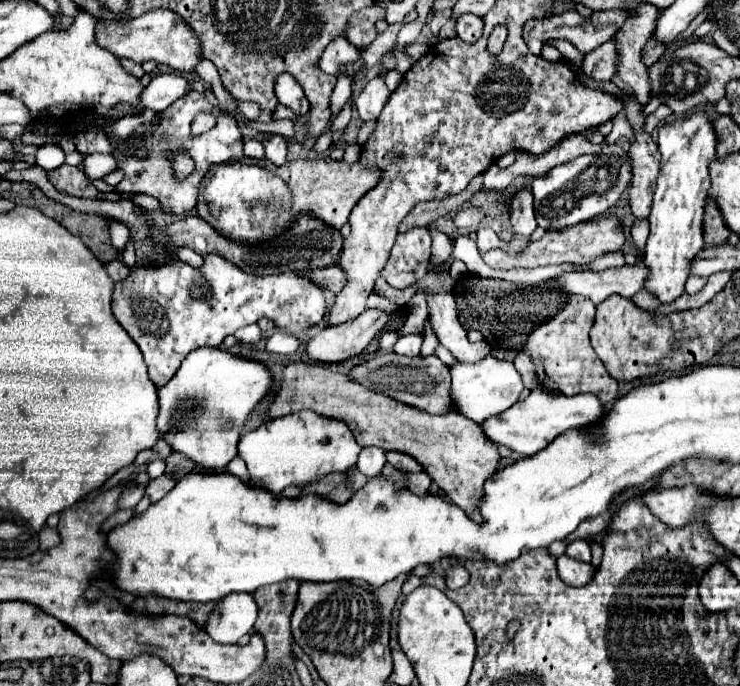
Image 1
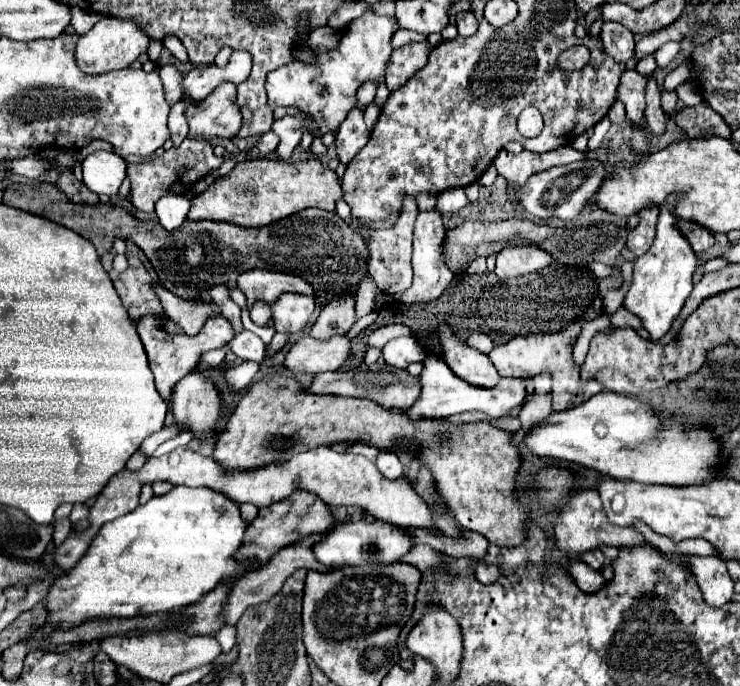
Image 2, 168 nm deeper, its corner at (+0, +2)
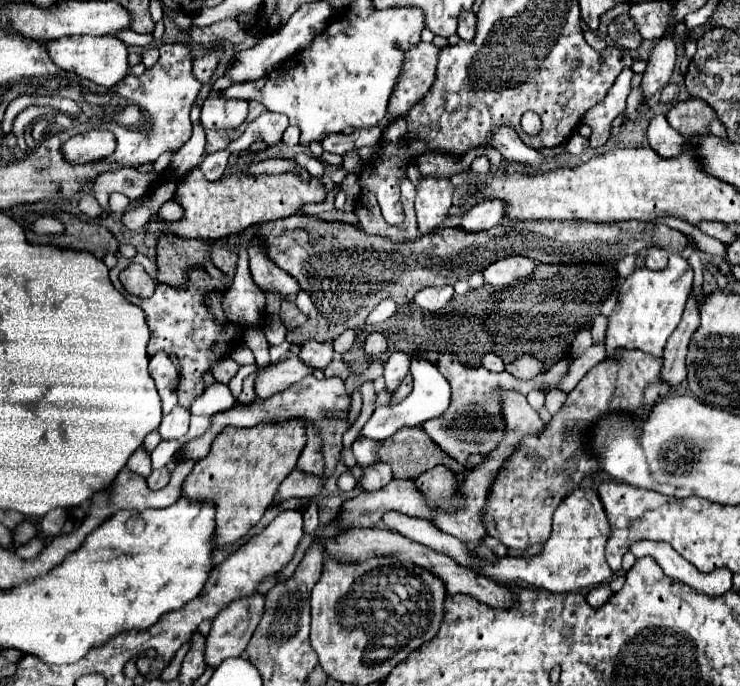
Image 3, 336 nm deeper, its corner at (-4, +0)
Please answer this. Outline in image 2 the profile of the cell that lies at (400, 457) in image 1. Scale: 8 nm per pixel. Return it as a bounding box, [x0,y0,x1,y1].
[375,451,405,479]

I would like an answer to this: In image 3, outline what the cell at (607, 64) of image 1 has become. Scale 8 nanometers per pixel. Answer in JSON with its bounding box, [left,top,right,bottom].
[607,15,641,49]

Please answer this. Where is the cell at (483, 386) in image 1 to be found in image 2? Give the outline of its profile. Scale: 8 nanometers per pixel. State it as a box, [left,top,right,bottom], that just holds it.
[405,357,525,421]

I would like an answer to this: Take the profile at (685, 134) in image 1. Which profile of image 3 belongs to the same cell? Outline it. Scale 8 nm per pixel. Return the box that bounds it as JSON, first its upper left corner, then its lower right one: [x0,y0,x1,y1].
[605,253,693,357]

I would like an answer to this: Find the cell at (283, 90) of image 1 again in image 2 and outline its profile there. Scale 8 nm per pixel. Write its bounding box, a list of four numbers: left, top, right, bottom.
[265,11,399,161]

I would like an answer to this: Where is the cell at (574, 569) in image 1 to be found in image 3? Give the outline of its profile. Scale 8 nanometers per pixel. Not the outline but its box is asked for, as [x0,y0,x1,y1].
[587,585,613,607]

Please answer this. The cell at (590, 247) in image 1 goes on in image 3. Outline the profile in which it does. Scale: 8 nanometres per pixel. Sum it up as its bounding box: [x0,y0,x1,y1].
[485,257,535,287]

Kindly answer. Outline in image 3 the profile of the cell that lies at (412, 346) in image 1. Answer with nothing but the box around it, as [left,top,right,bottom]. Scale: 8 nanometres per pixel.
[385,351,411,391]

